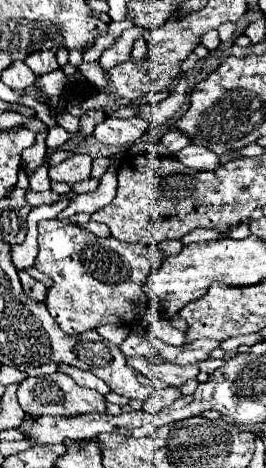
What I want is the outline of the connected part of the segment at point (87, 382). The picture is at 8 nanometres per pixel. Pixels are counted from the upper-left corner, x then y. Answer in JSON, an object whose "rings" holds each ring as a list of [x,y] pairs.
{"rings":[[[60,365],[60,371],[64,371],[66,375],[70,375],[80,387],[94,389],[94,391],[98,391],[98,393],[102,393],[102,395],[110,393],[108,385],[104,385],[104,381],[98,379],[96,375],[92,375],[92,373],[84,373],[84,371],[80,371],[80,369],[72,369],[70,365]]]}

